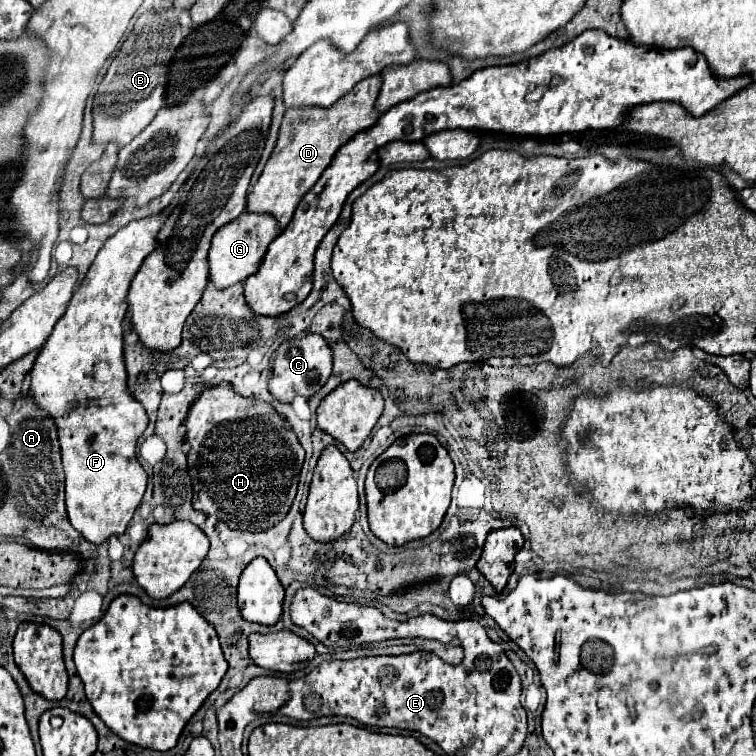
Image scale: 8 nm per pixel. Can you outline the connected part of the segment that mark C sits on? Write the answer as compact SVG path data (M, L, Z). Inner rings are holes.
M307 333L303 337L283 341L275 351L273 369L269 373L269 391L281 403L291 403L295 395L311 397L325 385L331 375L331 367L331 347L323 337Z

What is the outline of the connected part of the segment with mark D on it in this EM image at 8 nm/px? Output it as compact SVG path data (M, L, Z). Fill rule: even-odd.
M369 77L363 79L351 93L341 97L331 109L323 107L303 107L303 109L287 109L281 127L279 137L275 143L275 149L269 157L269 161L263 167L263 173L259 175L257 183L251 187L247 195L247 213L267 213L277 219L277 225L283 229L297 209L303 195L317 183L325 167L331 163L333 155L339 147L343 147L347 141L351 141L357 133L369 129L379 119L379 113L373 109L373 103L377 99L381 85L381 77Z

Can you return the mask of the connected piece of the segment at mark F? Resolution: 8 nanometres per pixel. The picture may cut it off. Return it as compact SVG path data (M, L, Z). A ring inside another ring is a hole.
M169 207L149 217L131 221L105 241L85 279L73 293L65 315L57 321L51 337L41 347L29 371L29 395L35 405L39 405L55 421L57 427L65 471L65 503L69 521L91 543L103 543L111 535L123 533L147 487L147 473L137 459L137 441L147 429L147 413L127 391L127 371L123 363L123 319L127 313L125 295L131 279L135 277L141 261L155 249L157 233L167 215Z

